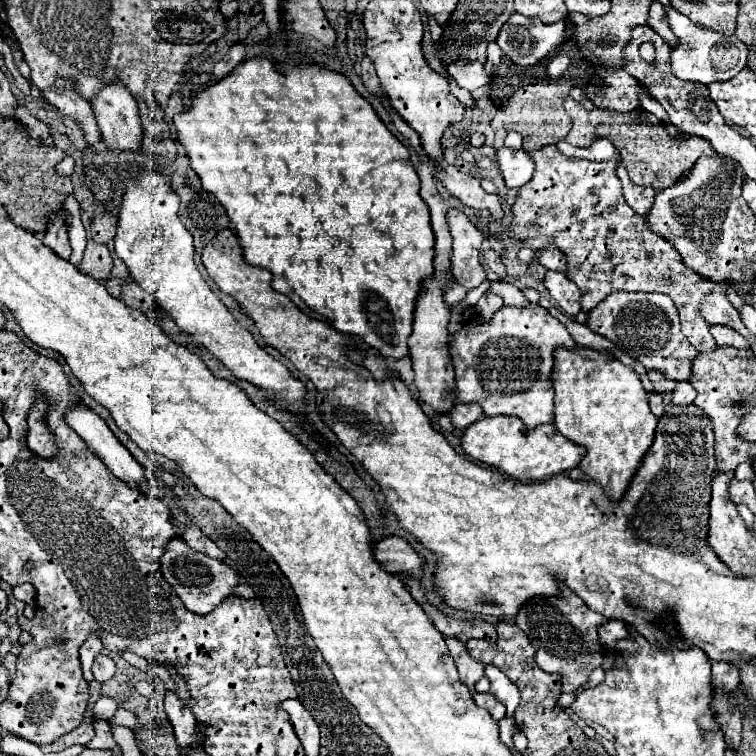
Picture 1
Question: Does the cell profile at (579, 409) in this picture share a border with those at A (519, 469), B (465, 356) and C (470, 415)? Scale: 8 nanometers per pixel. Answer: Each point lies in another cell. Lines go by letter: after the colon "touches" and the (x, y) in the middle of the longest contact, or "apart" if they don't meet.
A: touches (571, 442)
B: touches (551, 376)
C: apart

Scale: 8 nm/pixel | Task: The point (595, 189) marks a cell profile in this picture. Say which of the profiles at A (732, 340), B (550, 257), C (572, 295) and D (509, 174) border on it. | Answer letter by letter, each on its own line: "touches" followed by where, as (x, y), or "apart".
A: touches (712, 335)
B: touches (561, 252)
C: touches (577, 288)
D: touches (533, 170)

